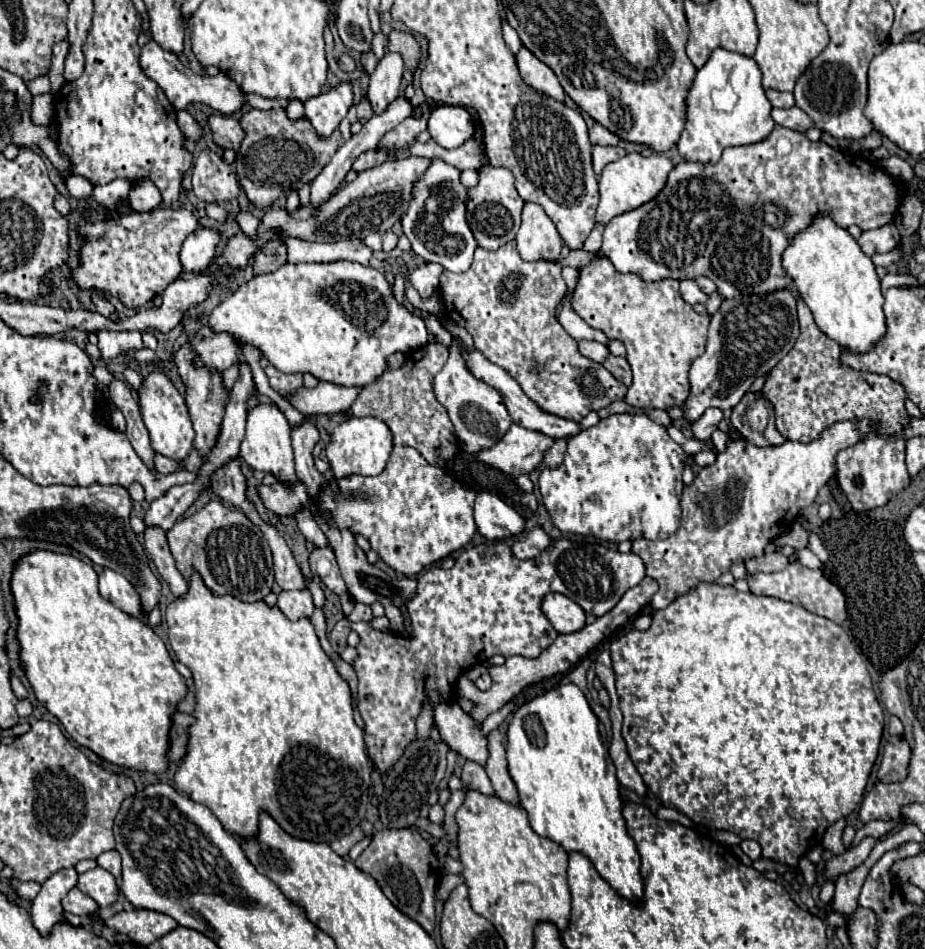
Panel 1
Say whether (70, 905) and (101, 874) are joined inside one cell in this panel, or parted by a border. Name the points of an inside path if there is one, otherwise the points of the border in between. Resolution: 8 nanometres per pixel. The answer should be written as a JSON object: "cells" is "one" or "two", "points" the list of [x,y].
{"cells":"two","points":[[77,887],[79,891],[82,891],[83,894],[90,896],[91,900],[94,900],[95,904],[99,905],[100,910]]}

